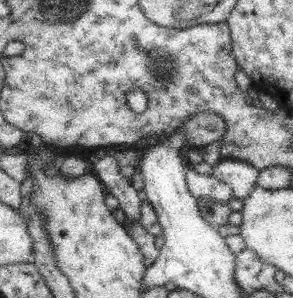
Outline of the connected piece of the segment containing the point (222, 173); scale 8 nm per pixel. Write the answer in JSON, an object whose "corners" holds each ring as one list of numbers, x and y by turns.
{"corners":[[222,159,212,166,211,175,232,189,232,197,243,200,256,186,259,170,239,160]]}

